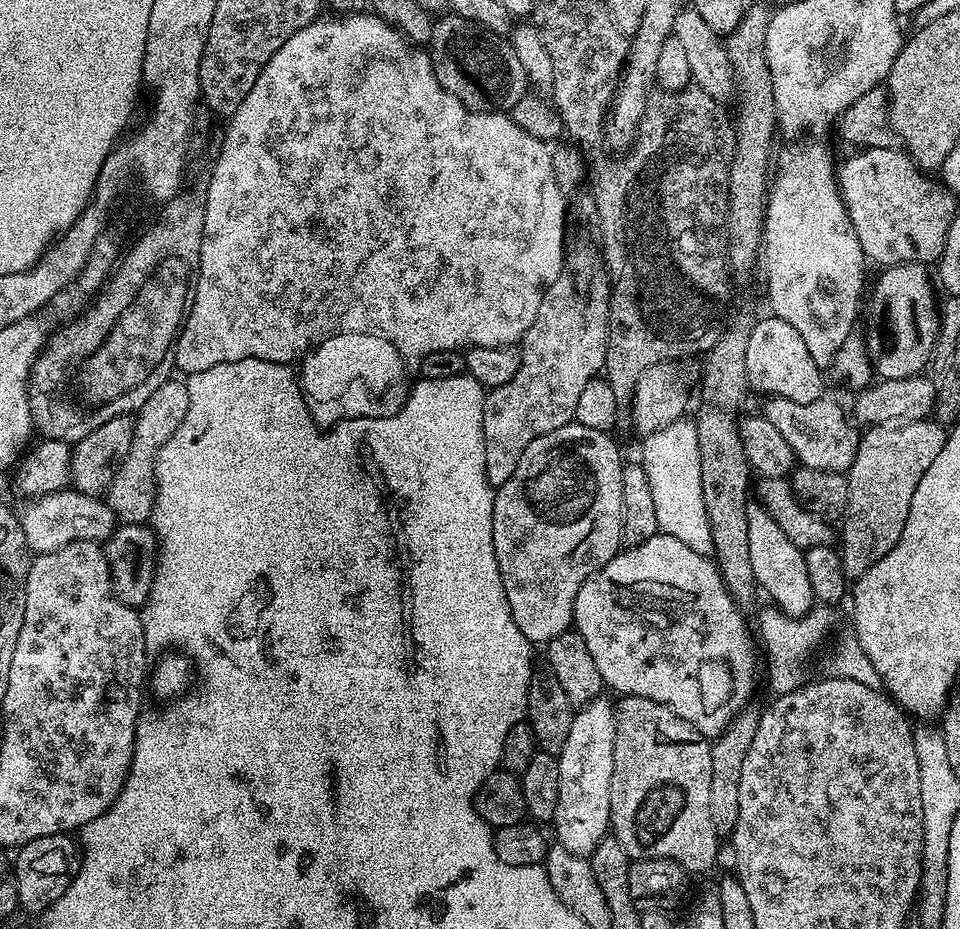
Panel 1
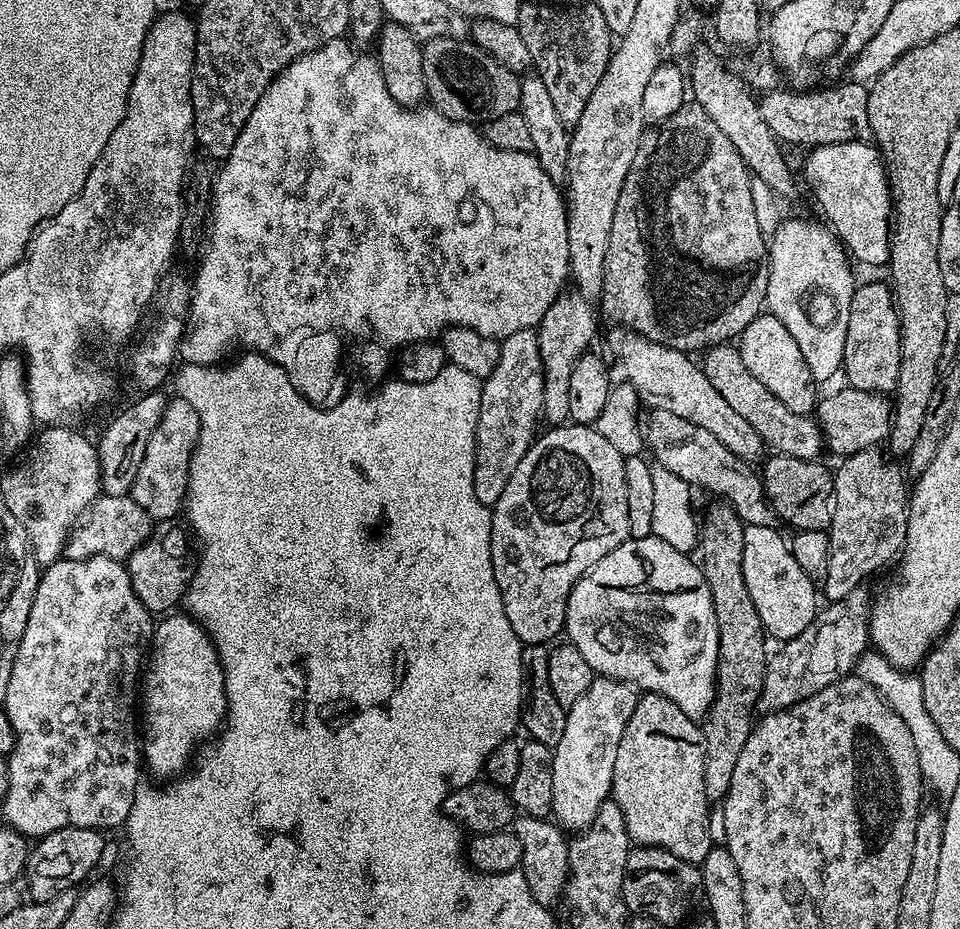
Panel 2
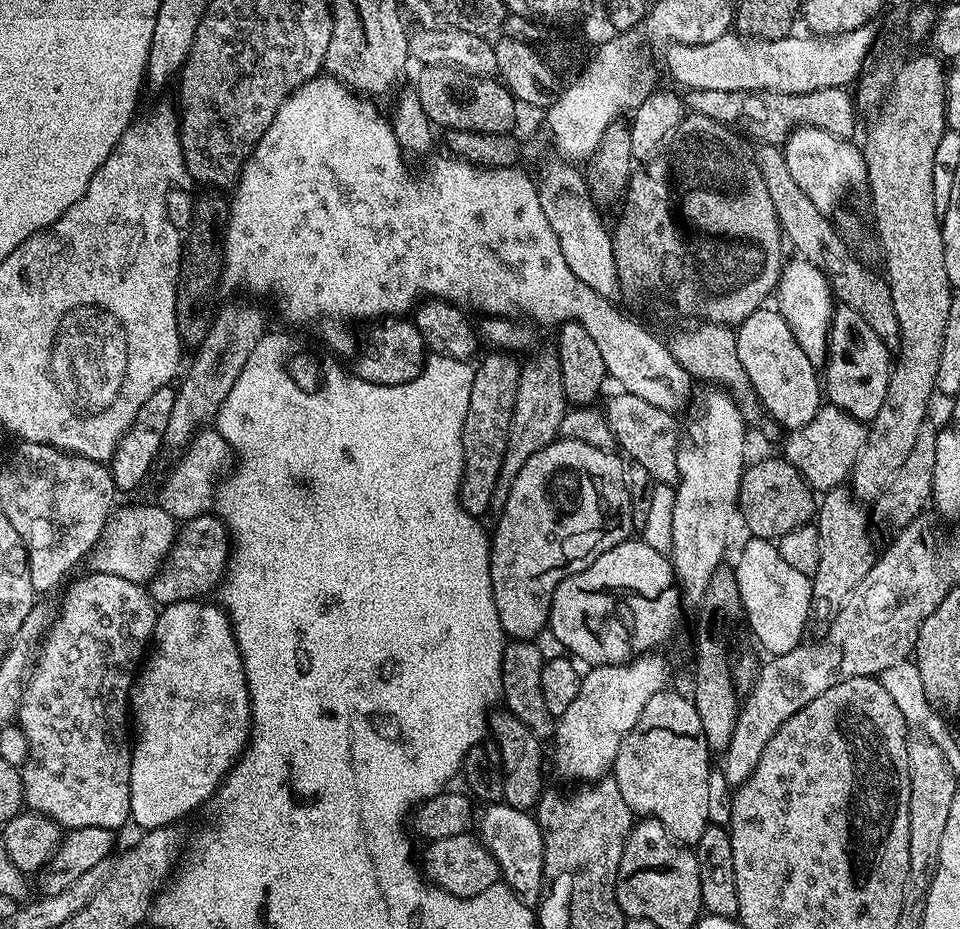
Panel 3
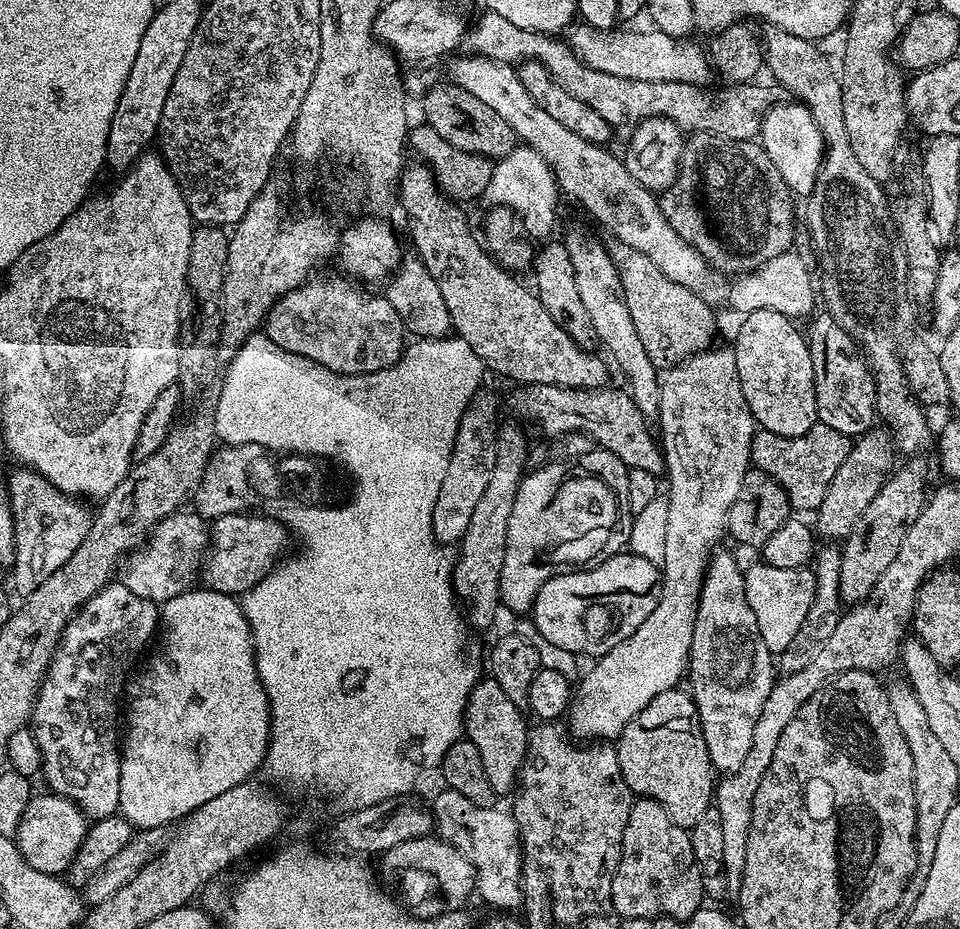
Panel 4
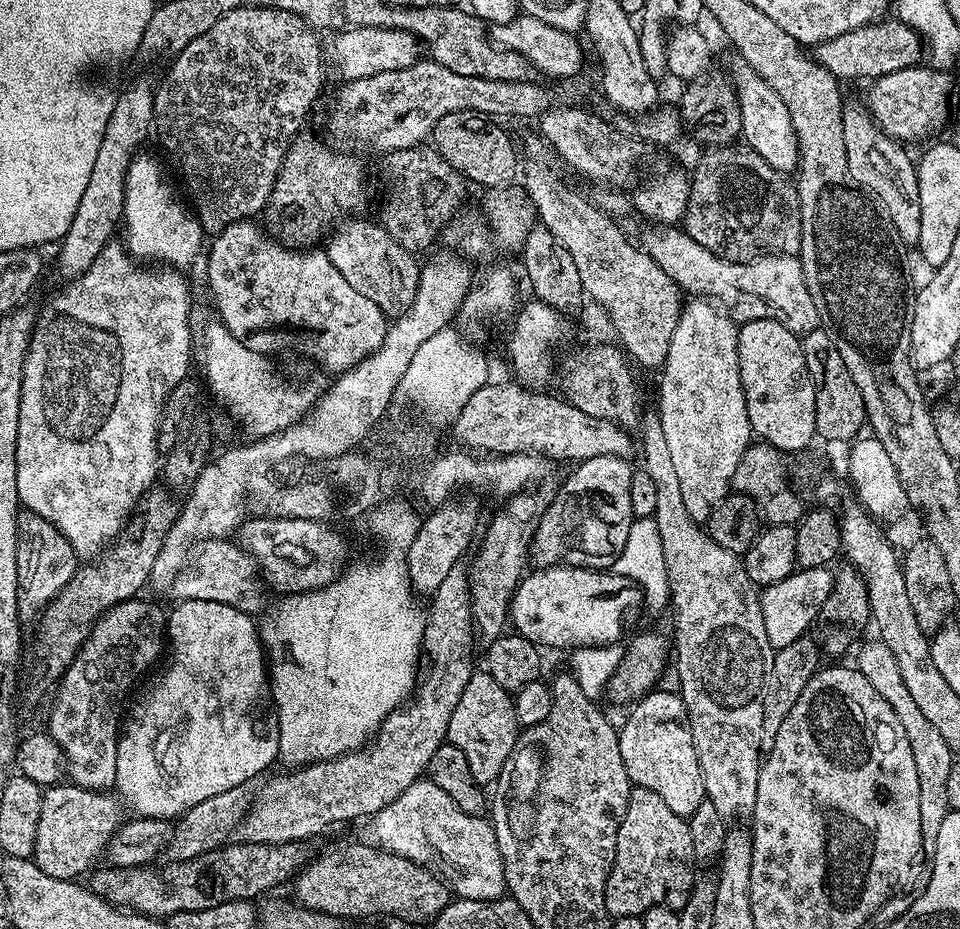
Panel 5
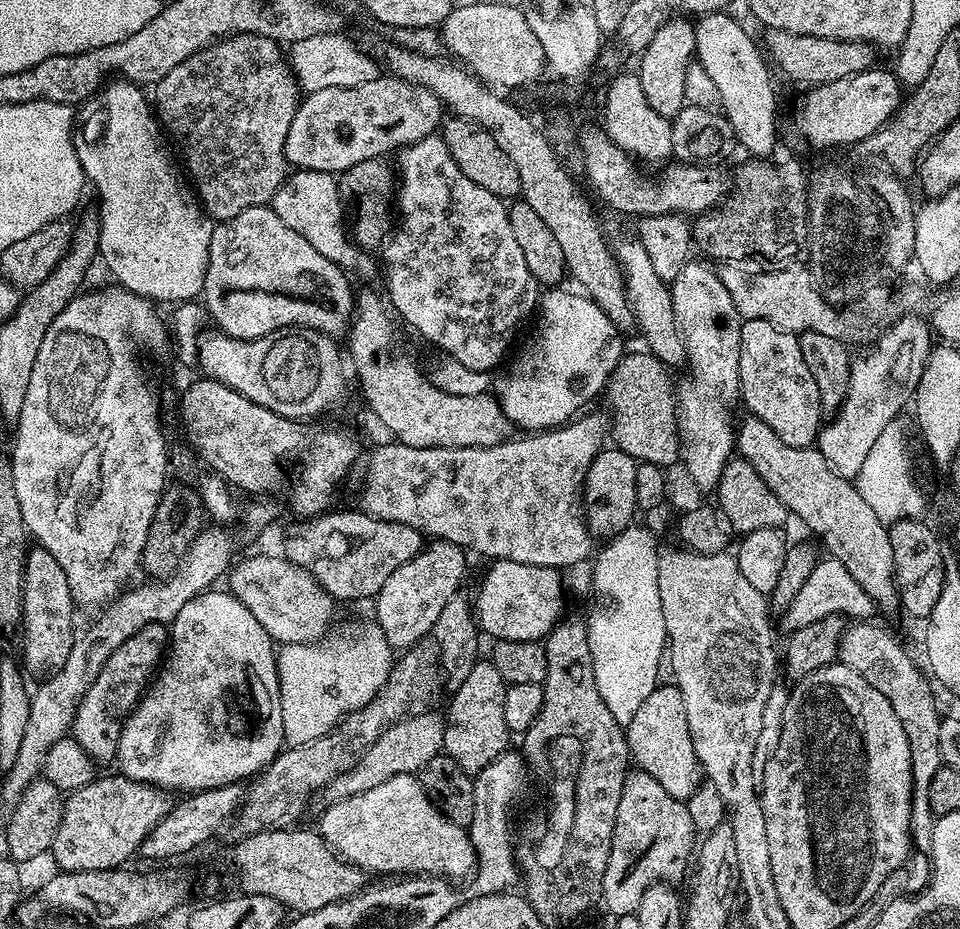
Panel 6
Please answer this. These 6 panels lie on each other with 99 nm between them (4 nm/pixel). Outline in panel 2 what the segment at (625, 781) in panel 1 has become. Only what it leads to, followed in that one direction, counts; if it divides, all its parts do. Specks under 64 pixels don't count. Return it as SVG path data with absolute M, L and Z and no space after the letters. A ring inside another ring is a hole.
M645 692L634 706L634 714L630 714L630 722L626 722L626 730L622 734L622 742L618 742L618 758L614 758L614 778L612 779L611 799L615 800L618 810L622 810L622 818L626 818L626 830L629 841L642 848L664 848L670 854L682 858L694 865L701 865L714 847L712 828L708 825L708 808L710 801L706 798L706 782L704 781L704 730L697 721L686 718L670 698L662 698L653 692Z

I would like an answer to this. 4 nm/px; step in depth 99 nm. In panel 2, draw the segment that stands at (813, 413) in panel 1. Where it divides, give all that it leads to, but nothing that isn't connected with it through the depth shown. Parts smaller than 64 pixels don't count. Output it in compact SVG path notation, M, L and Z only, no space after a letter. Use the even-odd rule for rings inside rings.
M725 342L707 349L703 356L702 367L706 378L710 378L710 386L714 386L714 390L718 390L718 394L722 394L722 398L726 398L726 402L738 414L742 414L742 418L746 418L754 430L758 430L765 445L772 447L773 444L777 453L803 460L815 460L821 455L820 448L822 452L825 442L819 423L811 415L794 414L790 406L778 402L778 398L774 398L774 394L770 394L770 390L766 390L766 386L762 386L762 382L758 382L750 370L746 370L739 347Z

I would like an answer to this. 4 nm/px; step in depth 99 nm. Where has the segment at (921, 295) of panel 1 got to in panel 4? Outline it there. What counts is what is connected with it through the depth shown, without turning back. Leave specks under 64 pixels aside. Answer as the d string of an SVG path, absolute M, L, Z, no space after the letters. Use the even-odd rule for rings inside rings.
M831 319L815 320L811 321L812 333L809 331L806 339L810 362L814 362L817 421L838 430L838 434L859 438L873 427L872 420L877 419L876 385L852 337Z

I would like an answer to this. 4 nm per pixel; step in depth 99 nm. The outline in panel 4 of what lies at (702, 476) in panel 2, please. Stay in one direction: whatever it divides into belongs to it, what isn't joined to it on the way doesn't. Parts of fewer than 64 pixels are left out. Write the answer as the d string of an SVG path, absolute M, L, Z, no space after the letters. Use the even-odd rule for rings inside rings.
M529 384L515 389L508 404L516 416L524 420L536 420L536 424L550 438L580 432L592 442L614 454L626 467L650 470L657 474L665 471L664 457L657 441L648 433L646 417L638 410L627 391L615 392L612 386L599 390L559 388L545 384Z

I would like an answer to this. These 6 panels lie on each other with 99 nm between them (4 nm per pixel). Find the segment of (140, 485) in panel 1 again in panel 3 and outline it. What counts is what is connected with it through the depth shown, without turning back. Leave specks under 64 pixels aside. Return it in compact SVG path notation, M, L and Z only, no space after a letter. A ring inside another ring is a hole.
M205 426L197 432L188 447L179 453L180 461L168 472L160 488L158 503L177 521L193 520L205 515L216 500L216 489L224 467L228 464L230 449L222 434L215 427Z

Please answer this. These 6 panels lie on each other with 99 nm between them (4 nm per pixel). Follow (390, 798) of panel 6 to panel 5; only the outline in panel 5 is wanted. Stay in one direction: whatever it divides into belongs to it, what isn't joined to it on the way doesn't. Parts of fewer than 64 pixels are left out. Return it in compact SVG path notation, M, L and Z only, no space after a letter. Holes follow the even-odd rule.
M427 778L415 780L410 787L402 790L394 802L390 802L382 810L367 817L363 839L374 848L383 852L398 854L410 862L422 867L435 869L445 884L462 900L499 900L505 895L504 859L498 850L496 832L484 816L466 814L435 782Z

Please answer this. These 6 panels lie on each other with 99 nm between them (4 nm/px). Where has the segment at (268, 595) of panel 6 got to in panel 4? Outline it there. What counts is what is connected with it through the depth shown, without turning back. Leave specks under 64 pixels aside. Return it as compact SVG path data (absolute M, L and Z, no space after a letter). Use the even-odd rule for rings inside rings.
M181 510L167 516L139 551L123 565L122 583L138 594L138 598L146 598L157 606L162 606L170 598L178 598L178 594L189 591L197 583L208 547L209 531L209 525L195 511Z

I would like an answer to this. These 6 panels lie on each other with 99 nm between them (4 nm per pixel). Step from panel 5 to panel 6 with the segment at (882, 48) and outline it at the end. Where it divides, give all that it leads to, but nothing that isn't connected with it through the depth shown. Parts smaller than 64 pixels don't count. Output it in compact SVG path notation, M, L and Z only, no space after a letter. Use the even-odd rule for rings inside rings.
M769 28L763 33L762 48L775 71L797 80L803 86L815 86L826 82L838 82L838 78L850 78L864 72L877 63L877 49L863 40L831 40L806 34L794 34L781 28Z

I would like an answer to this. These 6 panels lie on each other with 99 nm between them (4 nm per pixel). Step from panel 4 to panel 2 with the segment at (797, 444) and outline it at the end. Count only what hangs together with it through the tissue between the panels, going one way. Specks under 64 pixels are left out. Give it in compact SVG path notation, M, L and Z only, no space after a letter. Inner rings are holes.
M844 386L841 392L832 392L825 400L823 397L814 409L814 416L824 433L827 451L843 458L883 445L893 427L893 411L893 401L887 395Z

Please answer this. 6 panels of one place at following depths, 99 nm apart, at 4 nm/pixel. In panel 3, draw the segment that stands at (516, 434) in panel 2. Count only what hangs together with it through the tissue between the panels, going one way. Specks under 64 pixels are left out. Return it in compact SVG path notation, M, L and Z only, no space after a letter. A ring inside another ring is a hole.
M492 350L487 353L481 364L475 365L474 386L470 386L470 406L466 406L466 422L462 426L462 450L464 451L464 469L462 470L462 482L460 483L460 505L471 516L483 517L484 511L492 508L492 495L494 486L500 477L502 470L502 458L506 454L506 442L510 434L510 418L514 414L514 402L516 391L520 381L521 365L516 364L515 355Z

